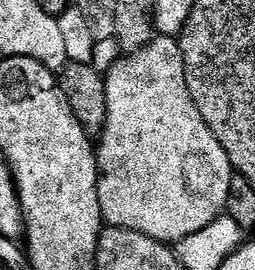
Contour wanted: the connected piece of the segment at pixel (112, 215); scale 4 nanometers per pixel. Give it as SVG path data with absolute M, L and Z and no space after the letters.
M158 35L144 49L129 52L105 72L108 117L96 143L98 156L98 196L106 227L132 229L167 245L177 245L184 237L200 233L226 211L230 186L235 177L228 153L216 141L212 129L200 117L192 93L188 93L184 53L178 39Z

